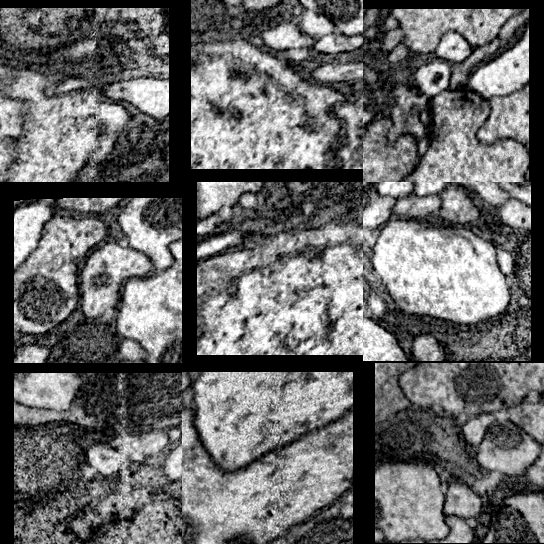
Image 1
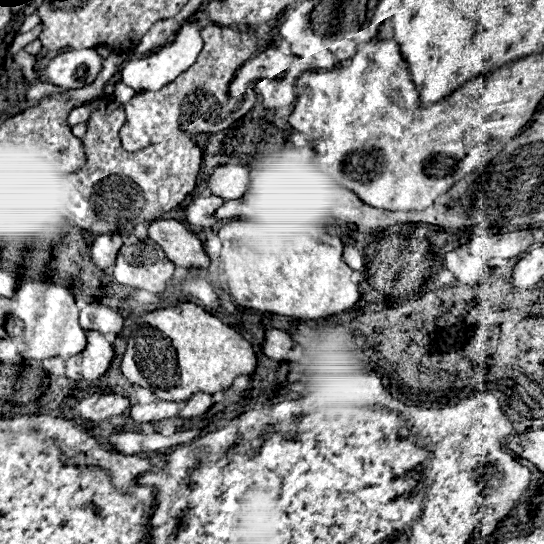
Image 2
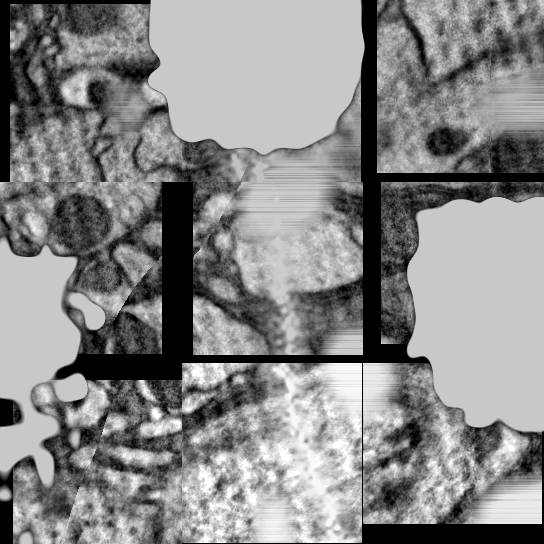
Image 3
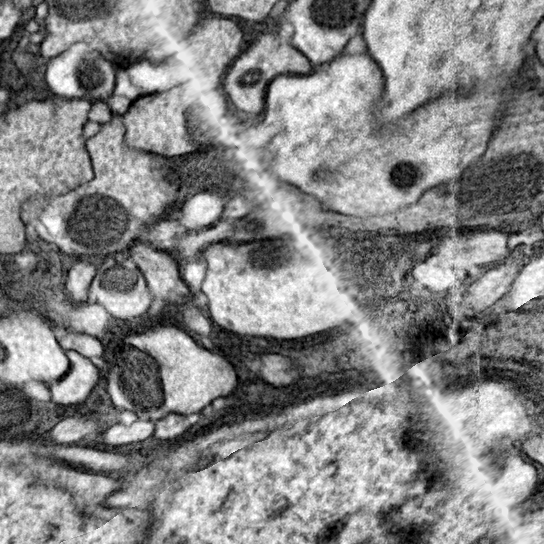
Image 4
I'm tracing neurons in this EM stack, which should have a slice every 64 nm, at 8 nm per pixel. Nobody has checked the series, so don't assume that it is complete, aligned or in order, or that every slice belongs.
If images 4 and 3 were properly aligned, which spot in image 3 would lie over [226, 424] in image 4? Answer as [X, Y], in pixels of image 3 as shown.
[244, 400]

